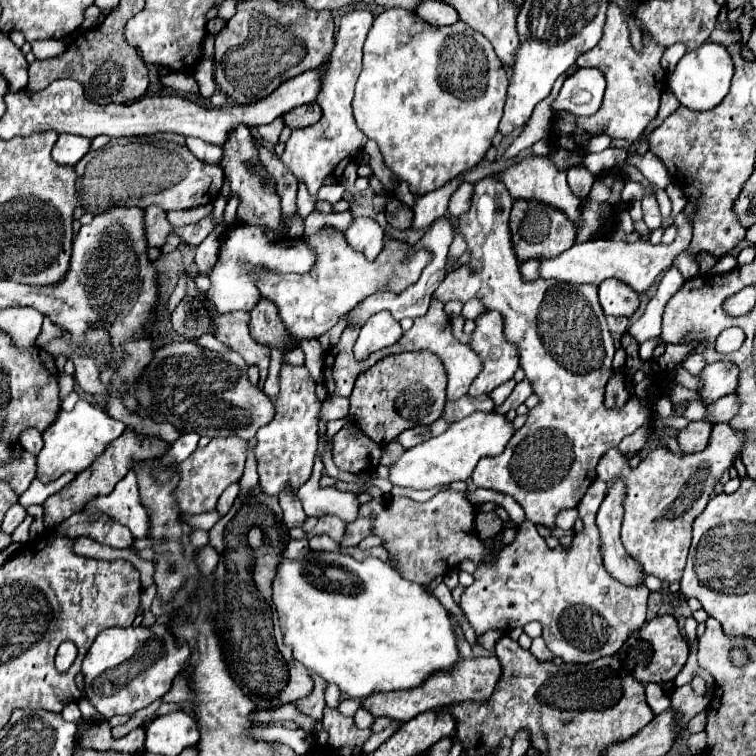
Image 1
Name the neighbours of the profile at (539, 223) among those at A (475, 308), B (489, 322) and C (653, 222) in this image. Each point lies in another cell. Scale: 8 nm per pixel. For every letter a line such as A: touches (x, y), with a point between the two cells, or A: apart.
A: apart
B: apart
C: apart

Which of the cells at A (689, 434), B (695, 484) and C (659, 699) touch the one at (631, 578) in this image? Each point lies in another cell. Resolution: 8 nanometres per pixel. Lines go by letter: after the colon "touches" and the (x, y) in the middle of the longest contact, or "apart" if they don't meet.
A: apart
B: touches (620, 528)
C: apart

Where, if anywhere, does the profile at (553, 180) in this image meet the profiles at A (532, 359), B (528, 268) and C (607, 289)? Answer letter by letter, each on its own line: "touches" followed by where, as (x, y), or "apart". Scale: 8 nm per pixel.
A: touches (504, 185)
B: apart
C: apart

